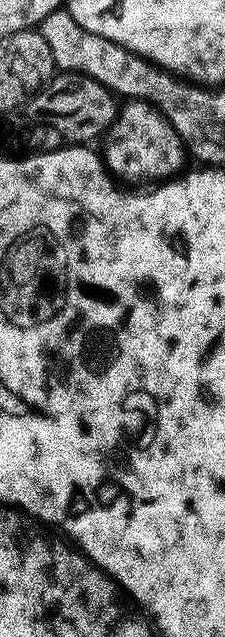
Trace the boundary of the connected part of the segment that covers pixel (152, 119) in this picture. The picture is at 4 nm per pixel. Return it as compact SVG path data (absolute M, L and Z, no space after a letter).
M128 100L124 105L127 106L124 109L122 106L121 114L106 138L105 164L108 170L118 178L125 177L129 183L139 180L162 183L176 176L184 168L182 165L185 158L185 146L177 131L155 106L145 101Z

